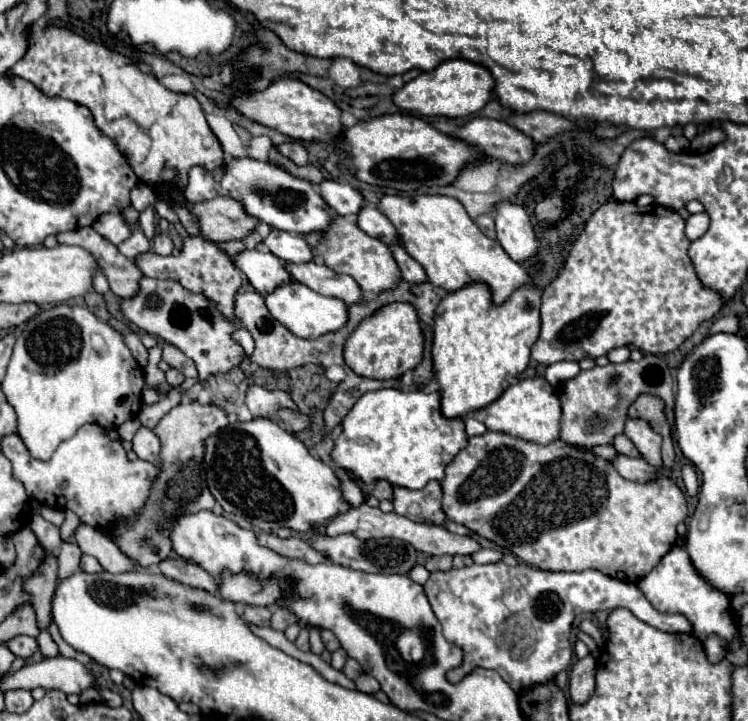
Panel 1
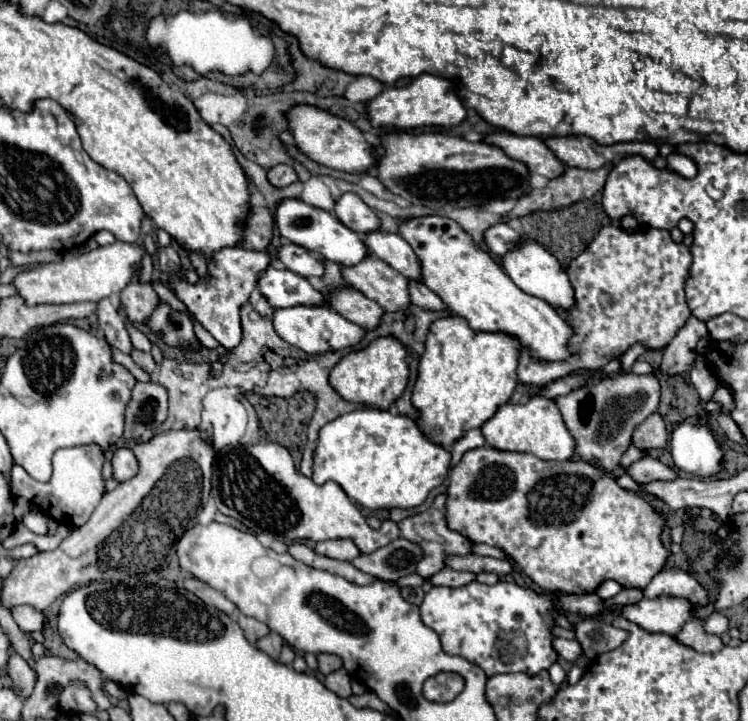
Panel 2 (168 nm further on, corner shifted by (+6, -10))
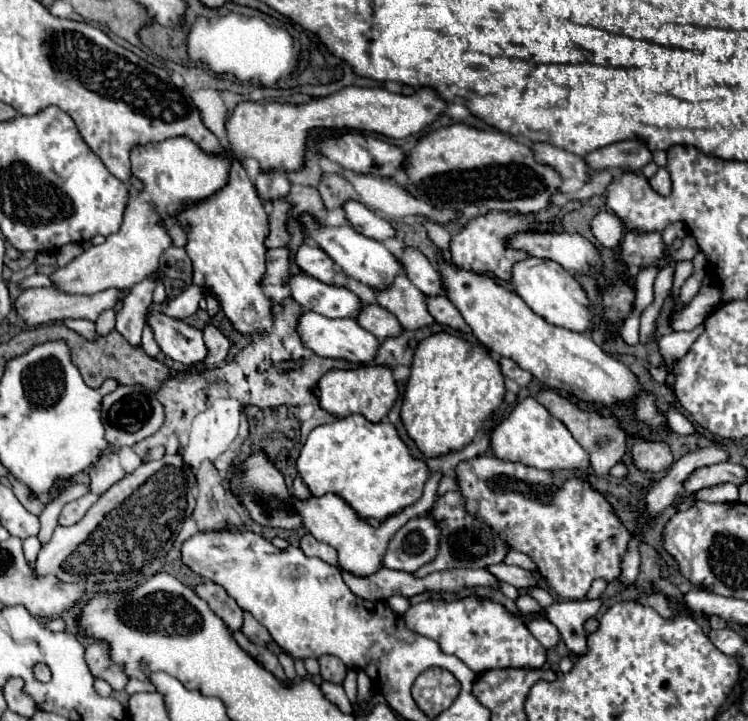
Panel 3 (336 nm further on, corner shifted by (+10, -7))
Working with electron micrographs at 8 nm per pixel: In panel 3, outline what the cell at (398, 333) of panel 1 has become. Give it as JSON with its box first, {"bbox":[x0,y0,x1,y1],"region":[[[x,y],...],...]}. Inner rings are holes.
{"bbox":[320,365,398,421],"region":[[[360,365],[358,369],[332,369],[322,375],[320,383],[320,407],[334,413],[336,417],[346,417],[352,413],[362,413],[370,421],[384,421],[392,403],[398,397],[396,379],[388,365]]]}

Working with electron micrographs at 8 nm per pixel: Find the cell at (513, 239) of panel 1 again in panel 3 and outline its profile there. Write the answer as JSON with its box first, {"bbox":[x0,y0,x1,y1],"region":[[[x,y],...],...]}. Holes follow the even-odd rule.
{"bbox":[512,257,590,331],"region":[[[526,257],[512,267],[512,285],[514,291],[528,303],[528,307],[544,317],[548,323],[566,327],[570,331],[588,331],[590,325],[590,301],[580,287],[580,283],[556,261],[540,259],[540,257]]]}

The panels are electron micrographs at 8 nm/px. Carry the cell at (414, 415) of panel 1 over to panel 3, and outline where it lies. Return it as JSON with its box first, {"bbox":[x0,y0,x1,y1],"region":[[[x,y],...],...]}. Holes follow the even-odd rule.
{"bbox":[296,413,430,521],"region":[[[360,413],[316,427],[308,435],[308,439],[300,451],[300,457],[296,461],[296,467],[312,495],[324,495],[324,493],[332,491],[332,493],[340,495],[348,505],[352,505],[352,509],[362,519],[374,517],[378,521],[406,509],[408,505],[414,505],[422,497],[422,487],[424,487],[426,479],[430,477],[428,465],[422,459],[412,457],[408,445],[400,439],[396,427],[390,421],[372,423]]]}

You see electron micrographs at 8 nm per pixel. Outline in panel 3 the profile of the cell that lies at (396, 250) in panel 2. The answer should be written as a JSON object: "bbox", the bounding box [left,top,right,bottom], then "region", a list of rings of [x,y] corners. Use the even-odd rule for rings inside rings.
{"bbox":[398,247,444,295],"region":[[[404,247],[402,257],[398,259],[406,277],[424,293],[424,295],[440,295],[444,293],[440,275],[436,267],[428,261],[428,257],[414,249],[414,247]]]}

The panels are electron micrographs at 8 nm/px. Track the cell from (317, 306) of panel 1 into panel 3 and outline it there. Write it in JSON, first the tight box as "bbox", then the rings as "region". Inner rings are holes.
{"bbox":[296,311,378,363],"region":[[[302,311],[296,323],[296,333],[300,335],[300,341],[320,357],[346,359],[352,363],[368,363],[374,359],[378,349],[378,339],[370,331],[360,327],[354,319],[330,319],[314,311]]]}

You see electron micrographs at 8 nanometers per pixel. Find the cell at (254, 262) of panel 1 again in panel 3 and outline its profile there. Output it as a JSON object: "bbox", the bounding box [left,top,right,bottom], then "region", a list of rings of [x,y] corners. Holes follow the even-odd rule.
{"bbox":[286,273,362,317],"region":[[[306,273],[290,275],[286,285],[296,303],[324,317],[356,317],[362,307],[360,299],[350,289],[326,285]]]}

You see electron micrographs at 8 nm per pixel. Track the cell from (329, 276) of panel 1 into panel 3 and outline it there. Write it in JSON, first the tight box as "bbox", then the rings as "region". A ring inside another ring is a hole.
{"bbox":[356,305,402,339],"region":[[[364,305],[356,317],[356,323],[360,327],[364,327],[366,331],[370,331],[372,335],[376,335],[378,339],[386,339],[392,335],[398,335],[402,331],[398,319],[394,319],[394,315],[390,315],[390,311],[382,309],[380,305]]]}

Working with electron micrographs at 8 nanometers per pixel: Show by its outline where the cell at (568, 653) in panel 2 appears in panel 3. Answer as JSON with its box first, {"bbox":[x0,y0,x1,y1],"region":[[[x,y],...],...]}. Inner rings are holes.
{"bbox":[528,619,560,649],"region":[[[546,619],[532,621],[532,623],[528,625],[528,629],[530,629],[530,633],[532,633],[532,635],[534,635],[546,649],[556,647],[558,641],[560,641],[560,633],[558,633],[558,629],[556,629],[550,621],[546,621]]]}

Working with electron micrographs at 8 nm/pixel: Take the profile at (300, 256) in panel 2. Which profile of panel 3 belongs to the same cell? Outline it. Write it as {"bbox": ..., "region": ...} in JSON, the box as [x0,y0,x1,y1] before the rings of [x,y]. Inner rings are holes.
{"bbox":[294,243,336,285],"region":[[[302,243],[294,255],[294,261],[296,265],[316,277],[318,281],[322,283],[328,283],[332,285],[334,283],[334,275],[336,275],[336,269],[334,269],[334,261],[316,245],[308,245],[308,243]]]}

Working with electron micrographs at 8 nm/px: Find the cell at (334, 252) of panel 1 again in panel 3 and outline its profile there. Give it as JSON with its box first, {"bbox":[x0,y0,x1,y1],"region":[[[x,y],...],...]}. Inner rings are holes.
{"bbox":[376,273,434,329],"region":[[[400,273],[390,287],[376,289],[376,301],[388,309],[404,329],[420,329],[434,323],[426,309],[426,297],[418,291],[404,273]]]}

